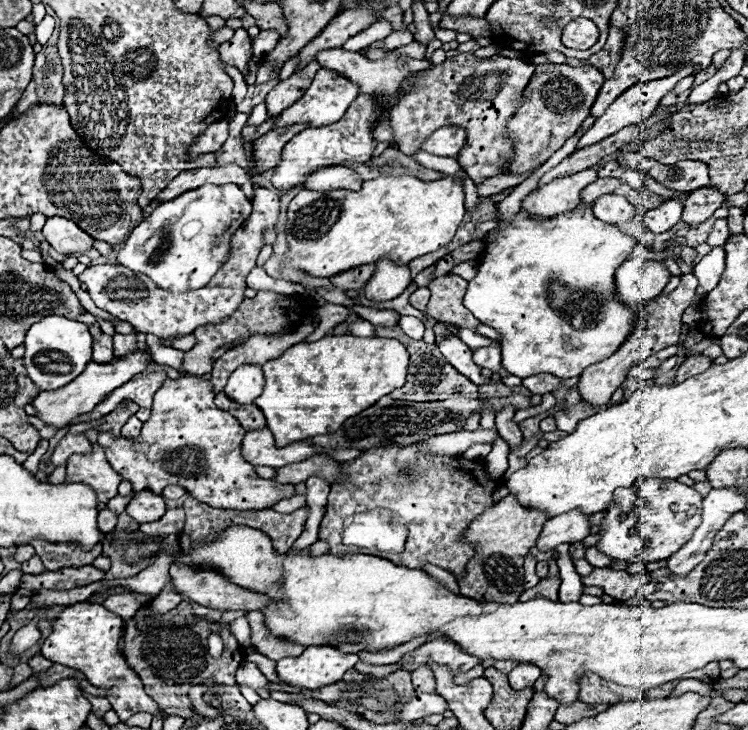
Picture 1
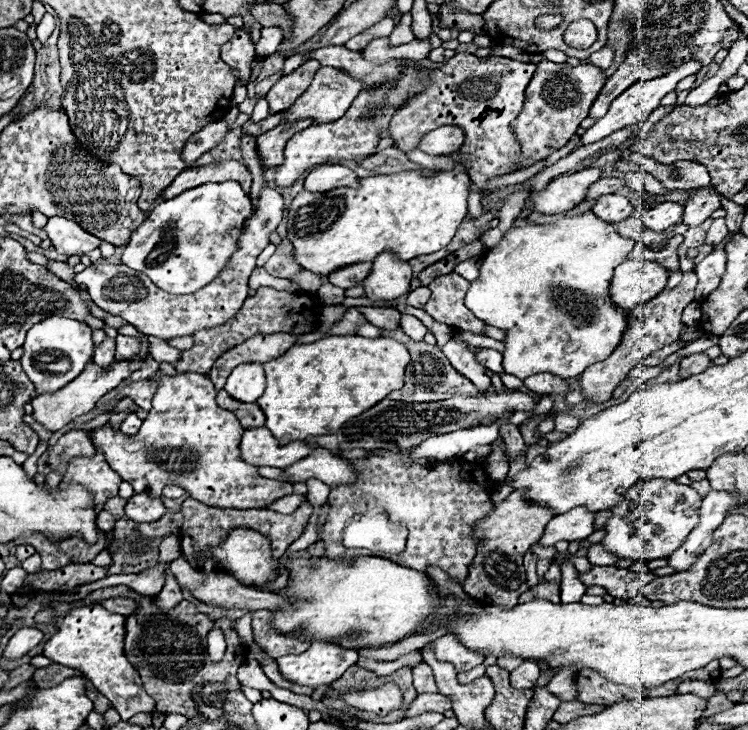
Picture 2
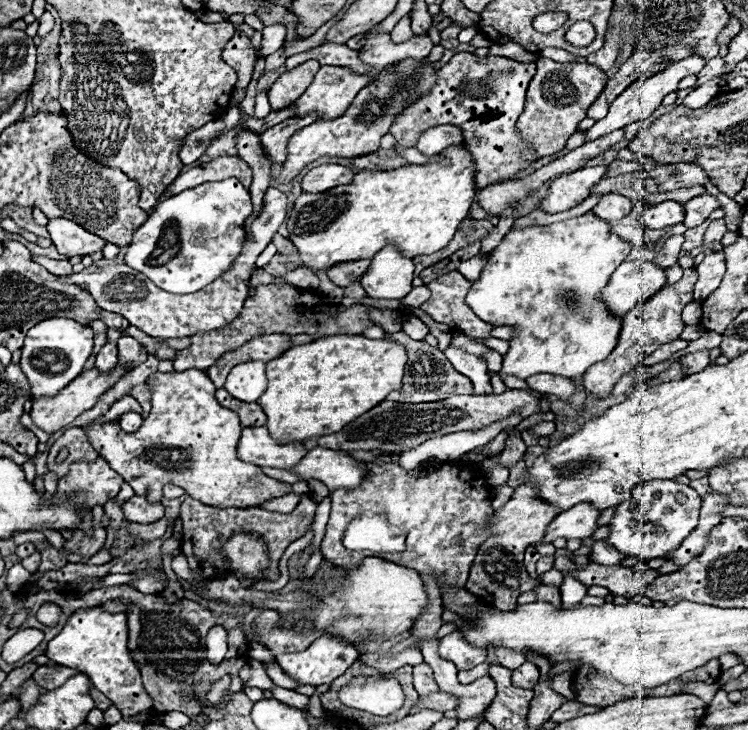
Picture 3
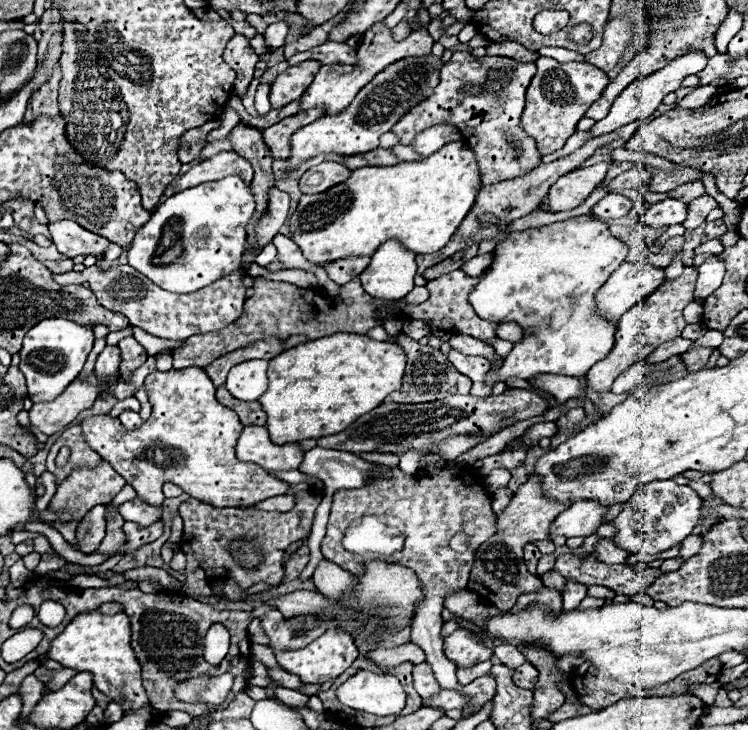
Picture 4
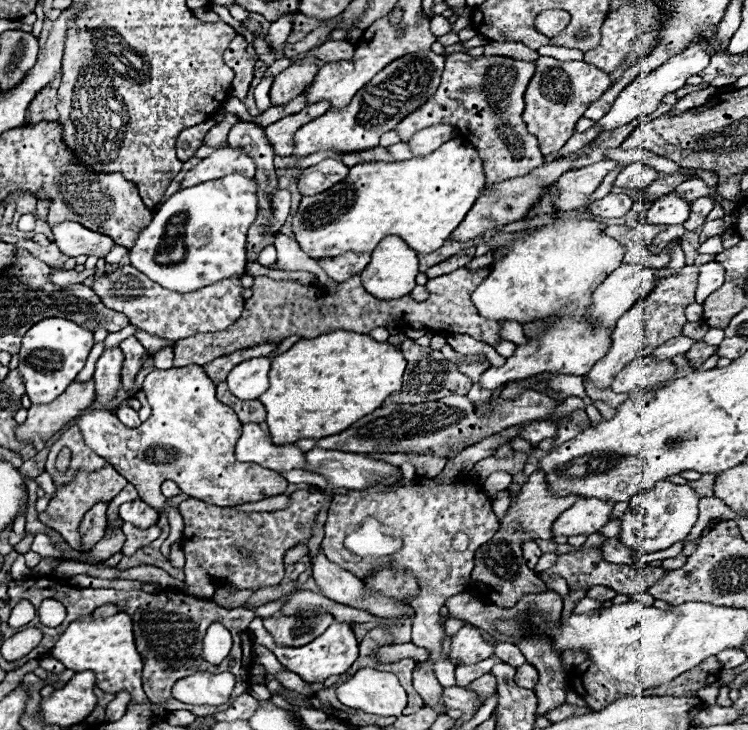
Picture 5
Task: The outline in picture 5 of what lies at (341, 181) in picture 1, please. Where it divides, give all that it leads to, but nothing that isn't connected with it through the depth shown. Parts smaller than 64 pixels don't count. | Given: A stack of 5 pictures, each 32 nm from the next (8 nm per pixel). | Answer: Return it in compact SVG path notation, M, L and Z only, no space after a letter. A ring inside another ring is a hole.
M328 158L302 172L302 176L298 178L298 190L302 196L320 194L332 188L336 182L344 180L344 176L348 176L348 166L344 166L340 160Z

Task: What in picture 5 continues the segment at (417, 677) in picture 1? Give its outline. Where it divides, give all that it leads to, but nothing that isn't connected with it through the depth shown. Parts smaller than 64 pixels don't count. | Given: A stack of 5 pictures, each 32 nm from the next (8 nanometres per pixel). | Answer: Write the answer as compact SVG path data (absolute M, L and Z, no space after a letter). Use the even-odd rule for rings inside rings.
M430 662L416 664L416 668L414 668L414 688L423 698L425 705L430 706L440 714L446 713L446 707L441 703L443 687L438 684Z

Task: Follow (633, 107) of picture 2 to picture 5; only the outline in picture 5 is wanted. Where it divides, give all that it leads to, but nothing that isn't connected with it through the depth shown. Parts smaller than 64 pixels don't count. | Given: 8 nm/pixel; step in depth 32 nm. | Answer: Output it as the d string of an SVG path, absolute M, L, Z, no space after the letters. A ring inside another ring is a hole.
M690 44L690 46L684 48L680 54L672 56L664 66L656 68L656 70L650 72L650 74L638 76L630 86L624 88L624 92L620 92L620 96L614 100L610 112L608 112L600 122L596 122L596 124L600 126L600 132L614 130L614 128L618 128L618 126L628 124L630 120L636 120L636 118L640 118L640 116L652 114L652 112L660 106L662 98L664 98L668 92L676 92L678 88L682 88L684 82L686 82L686 78L690 78L690 76L694 76L694 74L700 74L700 72L708 66L708 62L710 62L710 56L706 54L704 46L702 46L702 44L698 44L698 46L696 46L696 44Z

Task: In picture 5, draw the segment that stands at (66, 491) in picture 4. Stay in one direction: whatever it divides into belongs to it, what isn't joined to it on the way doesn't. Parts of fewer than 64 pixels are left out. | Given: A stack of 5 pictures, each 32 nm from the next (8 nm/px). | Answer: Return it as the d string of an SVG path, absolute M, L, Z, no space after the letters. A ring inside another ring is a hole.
M104 464L104 468L96 470L96 472L76 472L74 480L60 486L56 490L56 496L50 500L46 512L38 514L38 520L48 524L50 528L58 530L62 534L62 538L74 548L74 550L80 550L80 534L78 534L78 526L82 522L82 516L88 512L88 508L92 508L92 504L104 500L104 502L110 502L128 482L110 466L110 464Z

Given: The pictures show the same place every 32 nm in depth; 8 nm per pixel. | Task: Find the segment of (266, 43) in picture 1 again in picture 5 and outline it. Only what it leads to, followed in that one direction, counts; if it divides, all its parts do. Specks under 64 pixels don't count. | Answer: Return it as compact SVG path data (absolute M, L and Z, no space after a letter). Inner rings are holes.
M286 14L286 16L282 16L280 20L276 20L276 22L270 24L268 34L266 34L266 40L268 40L272 46L278 46L278 44L284 44L284 42L286 42L286 38L288 38L288 34L290 34L290 30L292 30L292 26L290 26L290 16L292 16L292 14Z

